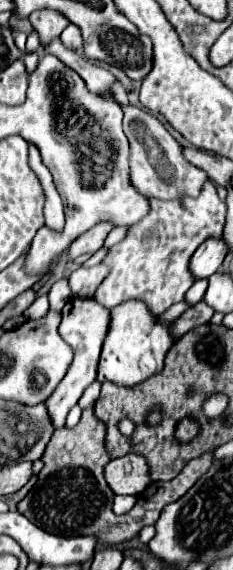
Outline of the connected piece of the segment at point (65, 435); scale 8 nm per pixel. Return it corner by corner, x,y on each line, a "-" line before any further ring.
92,407
82,411
76,427
56,429
42,457
44,469
40,471
32,491
18,503
18,511
40,529
54,535
96,535
100,543
130,541
144,525
154,525
160,517
160,511
168,503
180,499
198,481
198,477
210,469
214,461
214,453
202,453
200,457
188,461
188,465
184,465
180,475
172,481
150,483
128,515
116,515
112,511
114,493
104,479
104,465
110,461
104,439
106,425
94,417

